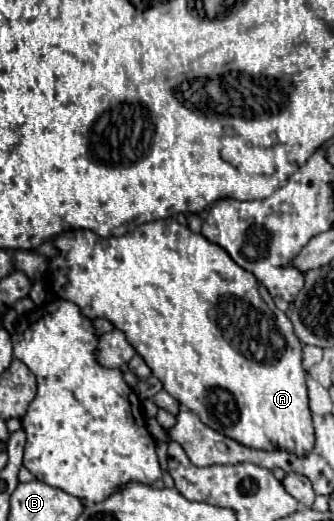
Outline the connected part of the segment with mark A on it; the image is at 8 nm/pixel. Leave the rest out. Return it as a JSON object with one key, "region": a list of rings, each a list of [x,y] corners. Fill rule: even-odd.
{"region":[[[160,219],[160,221],[144,223],[122,237],[108,237],[108,239],[102,239],[96,233],[84,231],[84,229],[68,231],[68,233],[58,235],[54,239],[54,245],[60,249],[60,257],[50,259],[52,291],[58,297],[76,303],[86,317],[90,317],[90,319],[104,317],[104,319],[112,321],[116,329],[124,331],[128,341],[134,345],[136,353],[142,355],[144,361],[148,363],[148,367],[152,369],[152,375],[156,375],[162,381],[164,391],[168,391],[174,399],[178,399],[182,405],[186,405],[190,411],[194,411],[200,417],[200,421],[204,421],[204,425],[208,425],[208,427],[216,429],[218,433],[224,433],[226,437],[232,437],[234,441],[240,441],[242,445],[248,445],[252,449],[288,449],[290,453],[300,453],[300,457],[304,457],[304,453],[308,453],[308,449],[312,449],[312,441],[314,441],[312,413],[308,407],[306,371],[302,367],[302,343],[294,335],[290,319],[280,309],[270,307],[262,299],[262,295],[258,291],[256,277],[252,273],[244,271],[242,267],[238,267],[222,247],[206,241],[202,235],[192,233],[186,225],[180,225],[176,219]]]}

